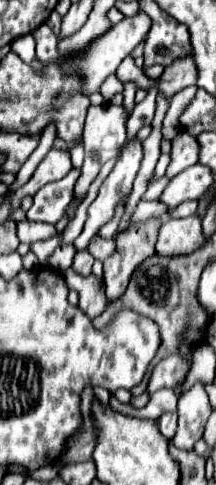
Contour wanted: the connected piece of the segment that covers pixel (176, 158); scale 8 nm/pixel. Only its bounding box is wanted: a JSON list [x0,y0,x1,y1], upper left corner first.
[167,131,197,179]

